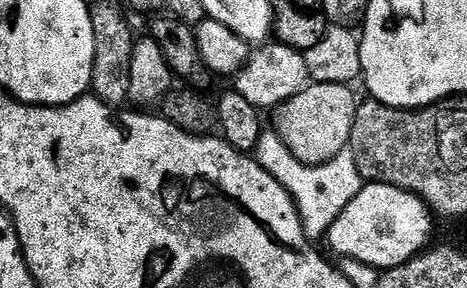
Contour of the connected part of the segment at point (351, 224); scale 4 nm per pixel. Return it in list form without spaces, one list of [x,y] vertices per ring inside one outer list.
[[[370,182],[362,185],[355,200],[351,200],[335,224],[331,224],[327,243],[337,253],[338,259],[359,260],[374,266],[378,272],[384,272],[407,264],[434,241],[433,222],[434,215],[419,195],[387,184]]]

